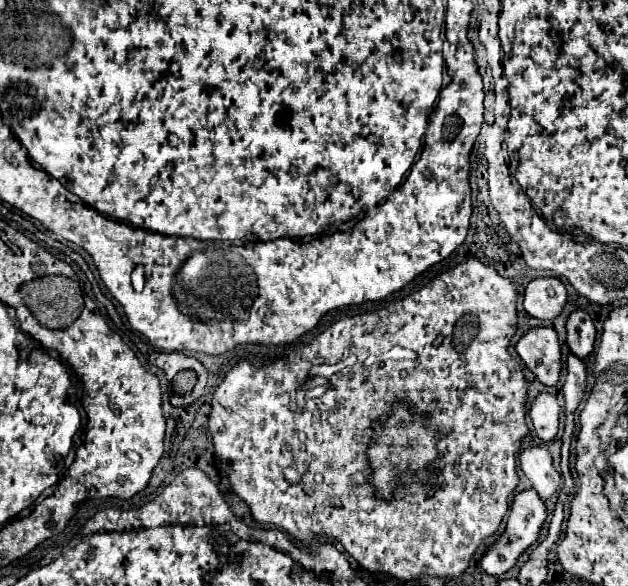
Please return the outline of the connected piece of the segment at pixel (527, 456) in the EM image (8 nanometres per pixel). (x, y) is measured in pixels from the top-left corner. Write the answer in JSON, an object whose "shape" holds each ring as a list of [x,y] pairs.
{"shape":[[[529,446],[519,454],[519,462],[521,462],[521,470],[531,480],[533,488],[543,500],[547,500],[559,488],[561,478],[551,464],[551,454],[547,452],[547,448]]]}

